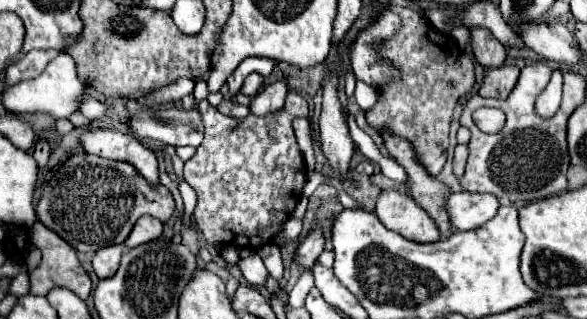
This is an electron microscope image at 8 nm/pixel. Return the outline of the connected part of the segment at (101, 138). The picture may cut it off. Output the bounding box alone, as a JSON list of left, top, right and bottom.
[82,130,158,186]

